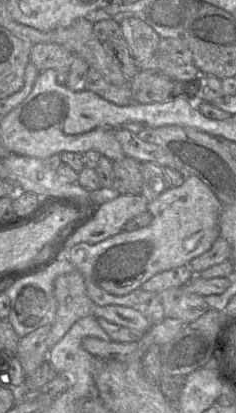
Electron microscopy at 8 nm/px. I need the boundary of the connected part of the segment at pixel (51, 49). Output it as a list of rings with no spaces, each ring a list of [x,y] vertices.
[[[55,43],[33,44],[30,52],[30,62],[39,72],[53,69],[57,73],[57,83],[65,85],[74,54]]]

